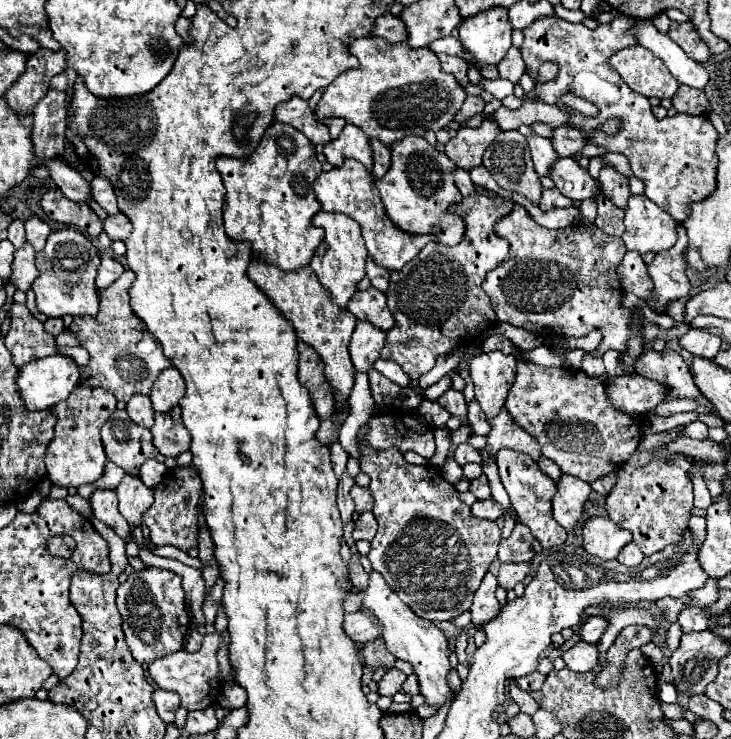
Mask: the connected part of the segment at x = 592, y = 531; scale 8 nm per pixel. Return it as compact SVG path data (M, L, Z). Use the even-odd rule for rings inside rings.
M592 518L586 522L584 530L584 550L600 560L614 560L620 550L630 544L630 532L616 526L610 518Z

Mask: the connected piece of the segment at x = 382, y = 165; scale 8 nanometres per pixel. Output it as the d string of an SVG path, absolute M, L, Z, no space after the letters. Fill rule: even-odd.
M370 140L370 146L372 146L372 156L374 156L372 174L376 178L382 178L386 174L386 170L390 168L390 148L386 144L382 144L380 140Z

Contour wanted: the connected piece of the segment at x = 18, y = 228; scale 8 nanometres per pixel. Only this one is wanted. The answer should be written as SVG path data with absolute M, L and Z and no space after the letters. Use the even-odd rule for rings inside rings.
M14 220L8 228L8 240L14 244L14 248L22 248L26 238L24 238L24 222L22 220Z

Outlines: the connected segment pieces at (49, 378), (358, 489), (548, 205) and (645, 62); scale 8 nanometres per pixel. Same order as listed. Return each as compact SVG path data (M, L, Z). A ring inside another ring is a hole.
M64 354L32 360L20 368L18 390L30 410L52 408L66 400L80 382L80 366Z
M354 484L354 486L352 486L352 490L350 490L350 496L354 498L354 504L356 504L356 512L372 510L374 498L370 496L370 488L362 488L362 486Z
M556 188L542 190L542 204L540 204L542 212L550 212L554 208L570 208L570 206L580 206L580 202L564 198Z
M628 46L610 56L608 62L634 92L646 98L672 98L678 90L678 82L670 76L666 64L654 58L652 52L646 52L646 48Z

